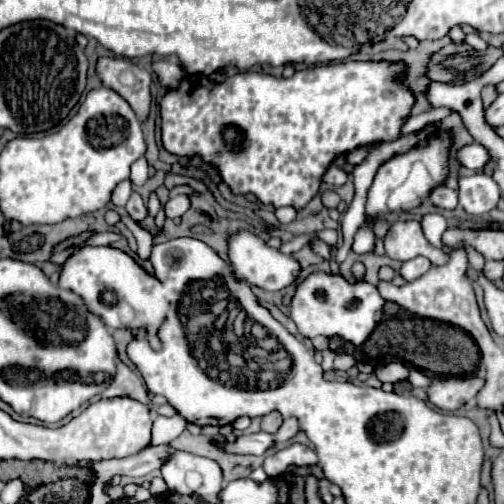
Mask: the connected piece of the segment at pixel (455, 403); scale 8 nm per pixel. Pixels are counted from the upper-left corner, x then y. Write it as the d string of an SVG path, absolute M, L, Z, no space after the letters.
M475 377L435 379L433 385L429 387L429 401L443 411L457 411L467 401L471 401L481 387L483 387L483 381Z

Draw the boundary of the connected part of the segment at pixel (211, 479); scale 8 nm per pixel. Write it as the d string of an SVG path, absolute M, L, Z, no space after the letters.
M173 451L161 475L169 489L179 495L211 497L223 487L223 471L213 459L185 451Z

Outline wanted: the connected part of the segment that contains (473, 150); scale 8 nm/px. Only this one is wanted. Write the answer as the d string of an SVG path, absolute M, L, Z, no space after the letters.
M473 143L473 145L463 147L463 149L457 153L457 157L459 157L459 161L461 161L465 167L475 169L475 171L483 169L483 167L485 167L485 163L487 163L487 161L491 161L489 151L487 151L481 143Z

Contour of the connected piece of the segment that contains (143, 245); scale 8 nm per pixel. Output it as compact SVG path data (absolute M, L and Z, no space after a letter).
M121 215L121 221L133 231L133 235L135 235L135 239L137 239L137 257L139 257L139 261L141 263L145 263L145 259L149 257L149 253L151 253L151 247L153 247L153 237L151 237L151 233L149 231L145 231L145 229L141 229L141 225L139 223L135 223L129 215Z

